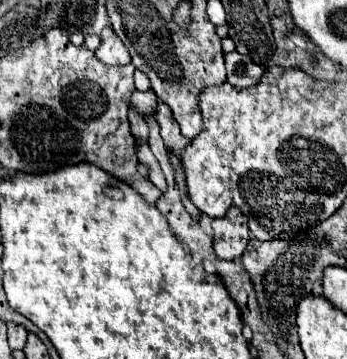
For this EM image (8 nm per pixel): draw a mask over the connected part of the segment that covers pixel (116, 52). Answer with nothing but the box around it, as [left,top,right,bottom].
[94,36,130,64]

